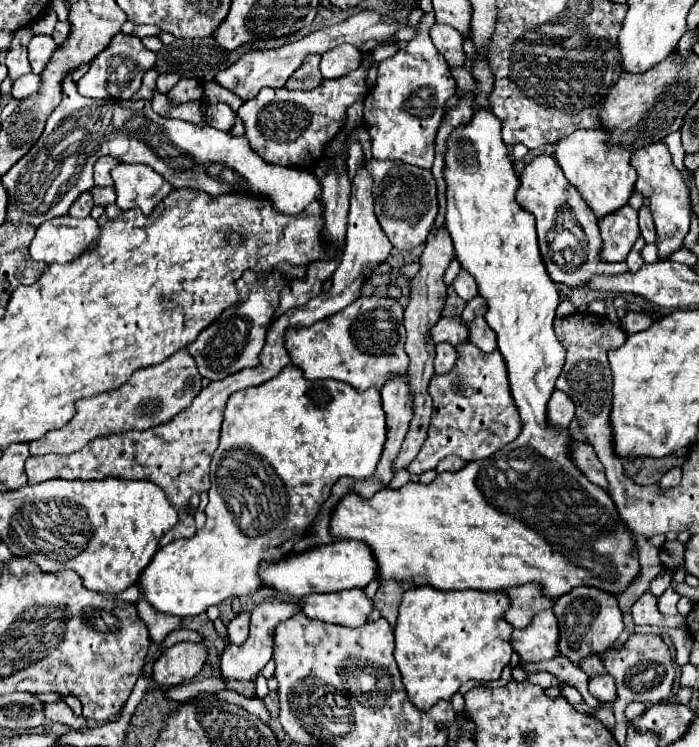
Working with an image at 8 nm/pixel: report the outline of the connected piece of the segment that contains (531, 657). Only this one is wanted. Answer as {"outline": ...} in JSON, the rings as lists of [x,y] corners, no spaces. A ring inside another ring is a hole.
{"outline":[[[542,611],[534,615],[534,621],[526,629],[516,629],[512,633],[512,647],[520,653],[522,661],[546,661],[558,657],[558,621],[552,611]]]}

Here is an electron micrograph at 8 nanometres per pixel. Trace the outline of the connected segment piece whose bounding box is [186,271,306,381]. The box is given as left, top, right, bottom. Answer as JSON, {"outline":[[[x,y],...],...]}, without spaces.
{"outline":[[[246,271],[236,281],[240,301],[234,307],[222,311],[222,315],[210,327],[206,327],[194,343],[186,347],[186,351],[194,357],[198,365],[198,373],[202,377],[210,381],[218,381],[244,367],[256,367],[260,363],[258,355],[266,343],[266,329],[272,321],[272,315],[278,309],[280,291],[286,283],[292,283],[296,277],[298,279],[306,277],[306,271],[292,271],[292,275]]]}

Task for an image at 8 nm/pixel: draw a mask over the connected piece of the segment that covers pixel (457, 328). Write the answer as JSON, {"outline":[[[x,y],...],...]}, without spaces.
{"outline":[[[442,317],[432,329],[434,343],[450,343],[452,347],[458,347],[466,339],[468,339],[468,327],[452,317]]]}

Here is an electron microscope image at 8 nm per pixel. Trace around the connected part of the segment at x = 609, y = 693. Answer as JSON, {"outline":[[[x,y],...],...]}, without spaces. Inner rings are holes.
{"outline":[[[596,675],[588,681],[590,695],[598,701],[616,701],[616,683],[612,675]]]}

